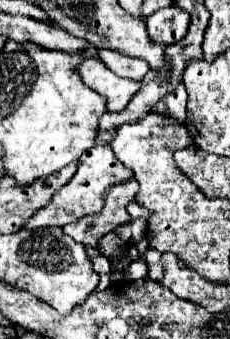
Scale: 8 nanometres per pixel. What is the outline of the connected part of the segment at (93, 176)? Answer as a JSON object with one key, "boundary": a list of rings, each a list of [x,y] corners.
{"boundary":[[[115,130],[111,132],[99,132],[97,136],[97,144],[93,144],[93,148],[89,148],[89,152],[85,152],[85,156],[81,156],[79,160],[79,170],[73,176],[73,180],[69,180],[69,184],[65,184],[65,188],[61,188],[61,192],[57,192],[57,196],[53,196],[51,204],[37,210],[37,214],[33,214],[33,220],[29,220],[29,224],[25,228],[43,228],[43,226],[65,226],[71,224],[83,216],[95,214],[103,208],[105,204],[105,192],[121,182],[127,182],[133,178],[133,170],[125,168],[113,148],[111,148],[111,140],[115,138]]]}

